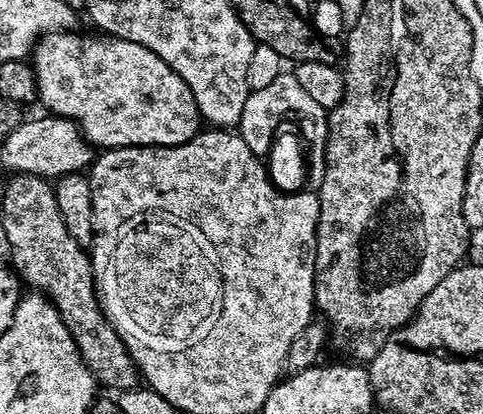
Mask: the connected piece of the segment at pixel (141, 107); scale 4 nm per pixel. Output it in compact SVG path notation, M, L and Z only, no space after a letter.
M62 32L59 34L47 34L33 48L31 65L34 72L37 73L37 96L40 105L45 105L49 109L46 111L50 115L71 120L85 133L85 139L93 143L94 147L104 148L105 150L118 150L120 146L178 146L187 140L191 140L196 134L201 133L203 119L199 108L195 104L195 96L191 92L191 88L187 88L183 76L179 76L179 72L175 72L159 56L155 56L155 52L151 52L151 48L147 48L143 44L135 44L129 41L128 38L118 38L116 36L88 38L85 34L77 33Z

